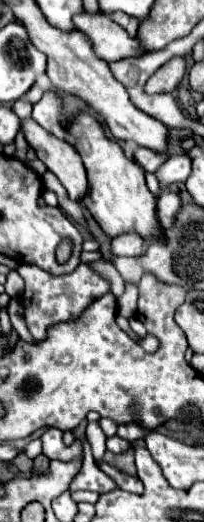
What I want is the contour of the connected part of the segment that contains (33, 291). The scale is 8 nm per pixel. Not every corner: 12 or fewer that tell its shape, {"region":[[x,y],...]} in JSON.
{"region":[[21,263],[31,335],[79,319],[111,283],[89,263],[53,277]]}

